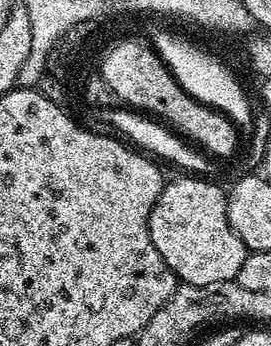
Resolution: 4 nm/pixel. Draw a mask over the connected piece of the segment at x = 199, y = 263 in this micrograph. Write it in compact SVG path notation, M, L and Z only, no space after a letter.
M185 177L164 182L163 191L153 205L153 213L149 217L149 237L153 237L153 245L157 245L157 253L161 253L161 261L169 265L180 284L211 288L214 282L225 282L237 277L241 269L241 261L248 255L246 245L233 233L227 216L227 193L221 186L210 183L207 177Z

